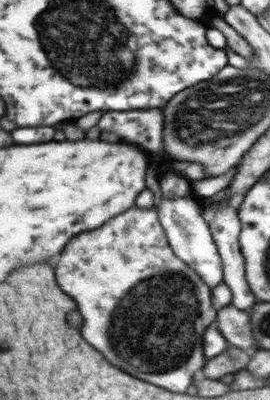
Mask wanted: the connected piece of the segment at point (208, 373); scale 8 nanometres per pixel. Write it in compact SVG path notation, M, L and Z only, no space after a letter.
M230 346L224 353L209 358L202 371L208 379L219 380L227 373L236 374L241 369L246 368L250 358L250 352Z

